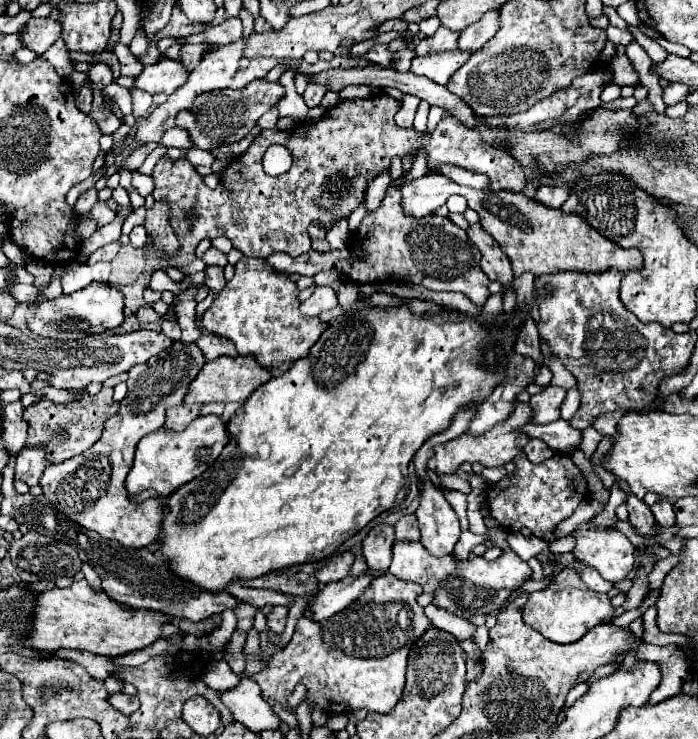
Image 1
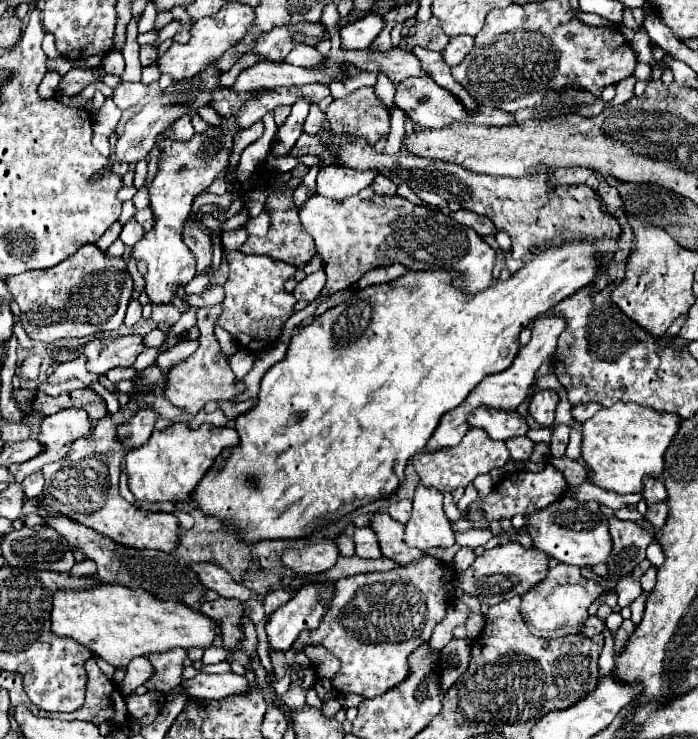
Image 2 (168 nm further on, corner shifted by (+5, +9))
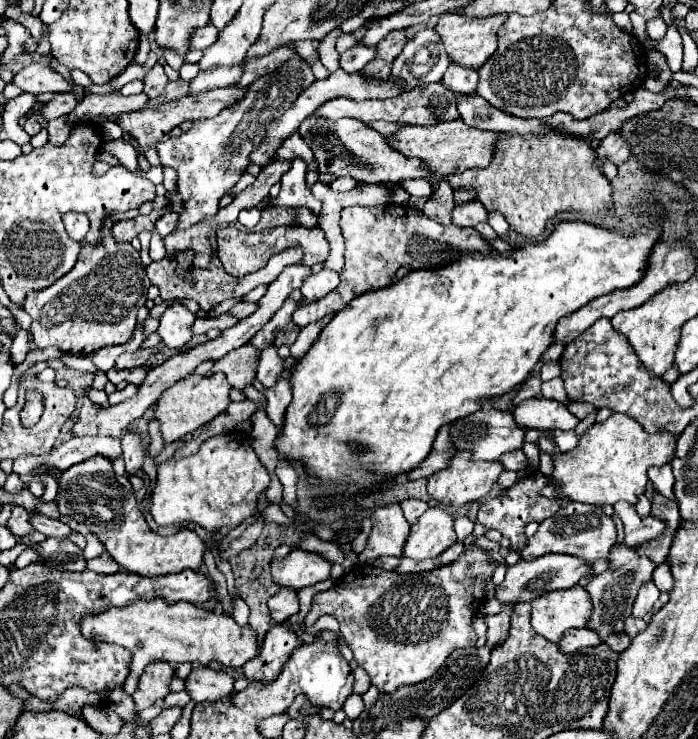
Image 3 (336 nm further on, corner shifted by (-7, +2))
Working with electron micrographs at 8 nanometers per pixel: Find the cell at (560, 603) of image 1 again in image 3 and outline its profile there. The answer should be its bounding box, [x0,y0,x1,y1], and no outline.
[532,585,592,643]

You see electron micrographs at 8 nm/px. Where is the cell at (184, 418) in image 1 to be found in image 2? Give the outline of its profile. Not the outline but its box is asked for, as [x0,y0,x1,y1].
[116,406,158,452]

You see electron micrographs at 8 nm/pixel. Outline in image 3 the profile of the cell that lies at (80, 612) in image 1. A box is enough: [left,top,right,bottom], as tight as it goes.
[80,597,258,695]

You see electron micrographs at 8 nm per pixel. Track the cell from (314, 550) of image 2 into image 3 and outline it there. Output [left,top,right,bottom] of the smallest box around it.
[272,549,332,591]

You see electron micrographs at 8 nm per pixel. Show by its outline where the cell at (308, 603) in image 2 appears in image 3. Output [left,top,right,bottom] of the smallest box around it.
[242,623,302,681]

